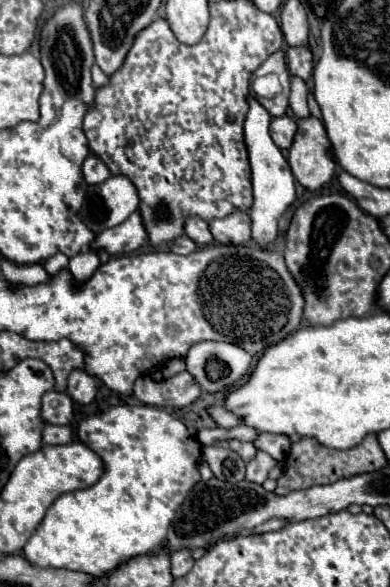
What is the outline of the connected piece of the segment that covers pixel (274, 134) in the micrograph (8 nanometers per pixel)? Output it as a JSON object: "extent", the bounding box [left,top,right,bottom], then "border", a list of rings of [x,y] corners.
{"extent":[269,116,297,148],"border":[[[281,116],[281,118],[273,118],[271,126],[269,126],[271,138],[279,148],[289,148],[293,142],[293,136],[297,132],[297,124],[295,120],[291,120],[289,116]]]}

